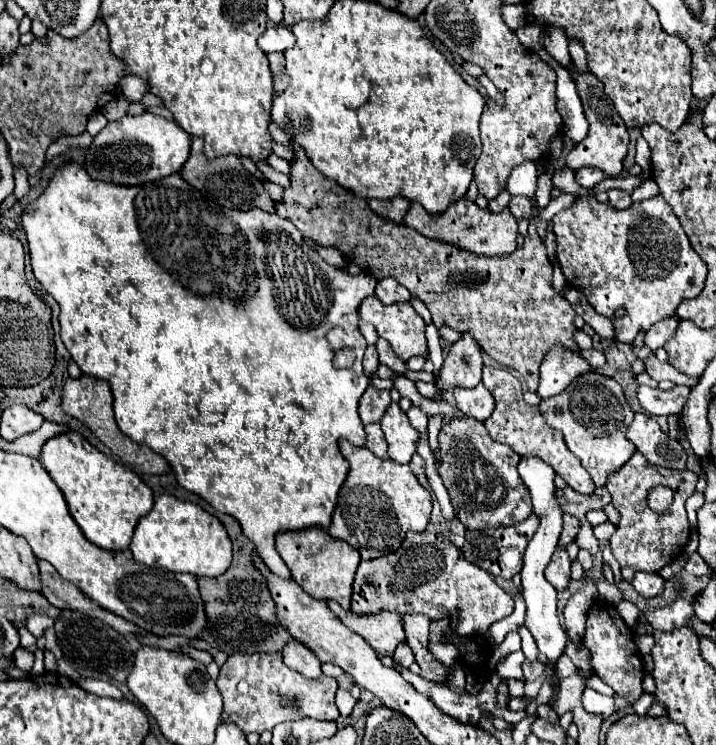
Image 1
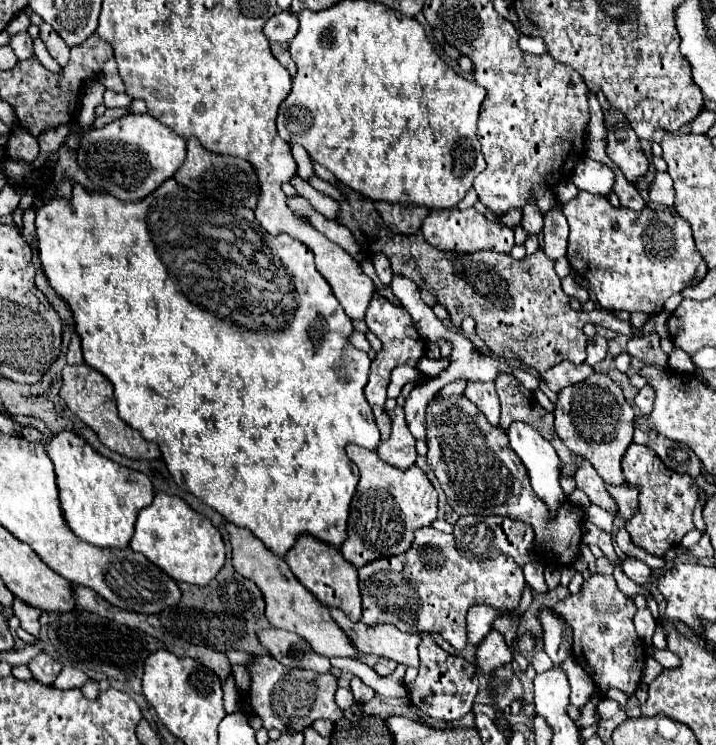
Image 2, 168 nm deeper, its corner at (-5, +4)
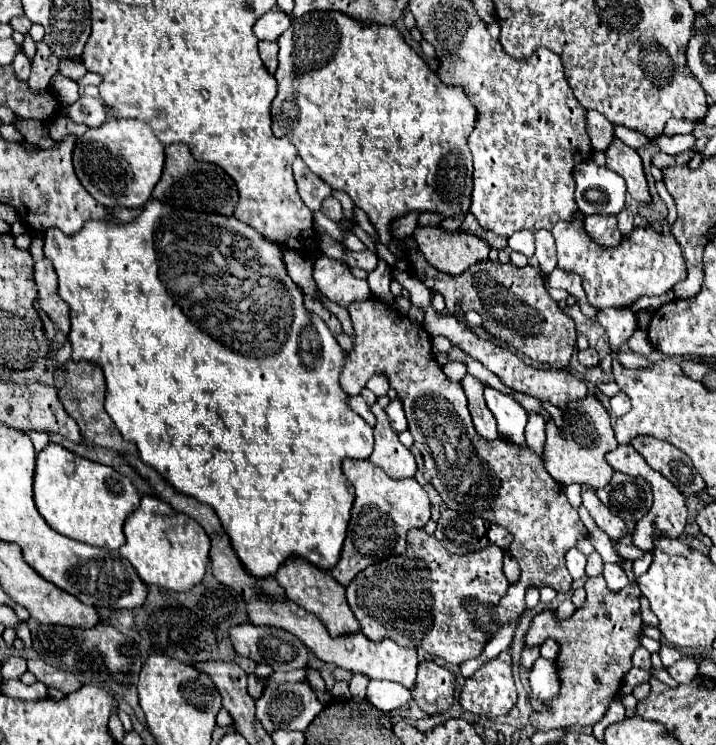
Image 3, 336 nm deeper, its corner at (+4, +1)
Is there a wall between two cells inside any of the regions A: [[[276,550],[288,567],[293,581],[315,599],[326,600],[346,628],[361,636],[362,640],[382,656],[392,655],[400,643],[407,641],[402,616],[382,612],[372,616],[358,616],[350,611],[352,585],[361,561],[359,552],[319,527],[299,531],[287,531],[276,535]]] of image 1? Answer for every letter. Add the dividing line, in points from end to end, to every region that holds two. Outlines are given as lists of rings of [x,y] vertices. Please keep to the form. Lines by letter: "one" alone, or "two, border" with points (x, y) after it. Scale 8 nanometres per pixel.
A: two, border (327, 601), (333, 599), (349, 611)

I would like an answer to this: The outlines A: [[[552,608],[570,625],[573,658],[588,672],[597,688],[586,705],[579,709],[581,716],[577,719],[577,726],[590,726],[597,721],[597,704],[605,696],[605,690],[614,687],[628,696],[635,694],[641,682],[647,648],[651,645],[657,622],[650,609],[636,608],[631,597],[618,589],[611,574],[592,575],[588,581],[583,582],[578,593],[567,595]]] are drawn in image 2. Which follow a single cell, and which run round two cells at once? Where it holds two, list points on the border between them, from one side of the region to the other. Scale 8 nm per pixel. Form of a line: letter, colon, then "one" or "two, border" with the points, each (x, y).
A: two, border (637, 609), (632, 618), (634, 630), (648, 645)

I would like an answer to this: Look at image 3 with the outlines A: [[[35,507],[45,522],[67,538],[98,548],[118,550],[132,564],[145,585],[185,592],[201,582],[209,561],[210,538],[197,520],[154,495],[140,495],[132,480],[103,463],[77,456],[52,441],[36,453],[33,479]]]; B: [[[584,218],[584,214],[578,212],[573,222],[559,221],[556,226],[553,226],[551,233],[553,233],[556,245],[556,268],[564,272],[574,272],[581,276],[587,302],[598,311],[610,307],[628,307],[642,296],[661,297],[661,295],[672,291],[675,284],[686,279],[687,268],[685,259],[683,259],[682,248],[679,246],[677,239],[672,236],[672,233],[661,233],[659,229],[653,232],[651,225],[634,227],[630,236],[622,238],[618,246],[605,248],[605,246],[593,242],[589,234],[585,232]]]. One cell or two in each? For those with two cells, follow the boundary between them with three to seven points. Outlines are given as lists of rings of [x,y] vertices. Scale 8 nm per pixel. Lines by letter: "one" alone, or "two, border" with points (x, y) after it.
A: two, border (142, 495), (137, 507), (124, 520), (123, 533), (125, 540), (117, 549)
B: one

